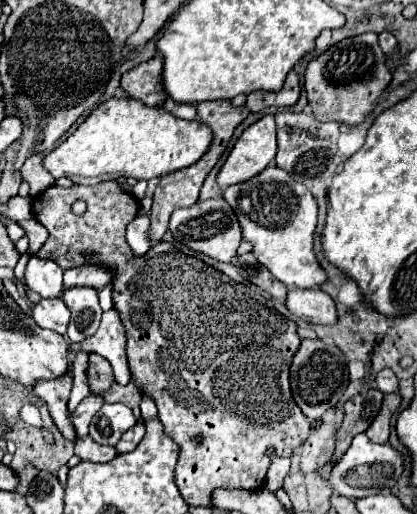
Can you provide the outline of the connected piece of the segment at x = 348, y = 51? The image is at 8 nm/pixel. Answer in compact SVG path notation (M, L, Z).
M365 32L331 46L321 56L313 58L305 70L305 92L313 116L321 122L359 124L373 110L373 104L391 82L385 54L377 42L377 34Z

